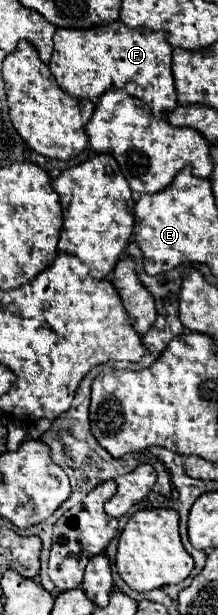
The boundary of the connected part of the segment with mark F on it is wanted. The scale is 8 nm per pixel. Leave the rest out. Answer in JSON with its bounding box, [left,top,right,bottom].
[48,20,178,118]

